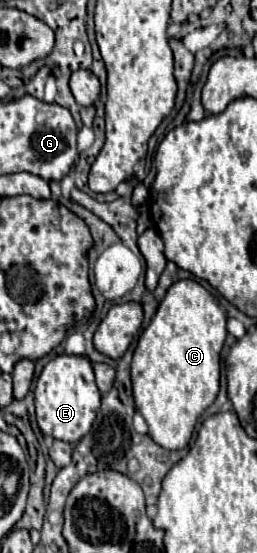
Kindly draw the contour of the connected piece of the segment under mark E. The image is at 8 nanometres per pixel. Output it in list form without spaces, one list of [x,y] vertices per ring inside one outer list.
[[[57,355],[43,367],[35,385],[37,423],[43,435],[51,435],[67,443],[77,443],[89,433],[99,407],[101,393],[95,385],[91,361],[85,355]]]

